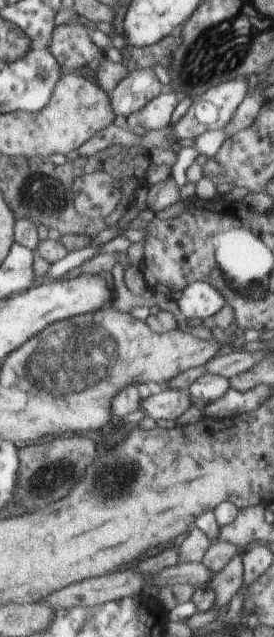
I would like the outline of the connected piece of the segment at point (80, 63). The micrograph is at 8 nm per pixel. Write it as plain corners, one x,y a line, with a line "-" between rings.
79,21
59,25
49,47
61,65
73,71
86,71
91,61
104,61
106,52
92,39
92,30

